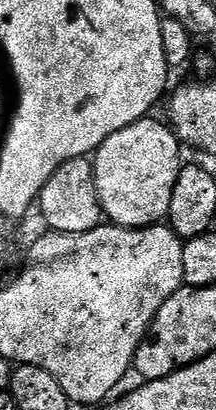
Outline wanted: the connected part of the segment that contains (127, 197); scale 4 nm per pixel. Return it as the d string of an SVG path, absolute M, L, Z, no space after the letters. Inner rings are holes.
M149 116L141 122L130 124L130 128L122 128L122 132L114 132L114 136L110 136L94 151L98 200L103 217L111 225L143 230L145 226L154 226L167 219L170 196L174 192L174 184L178 180L182 165L182 143L167 121L155 122L154 119L155 117Z

